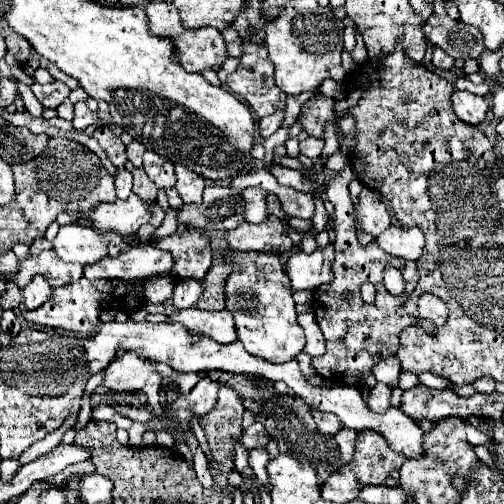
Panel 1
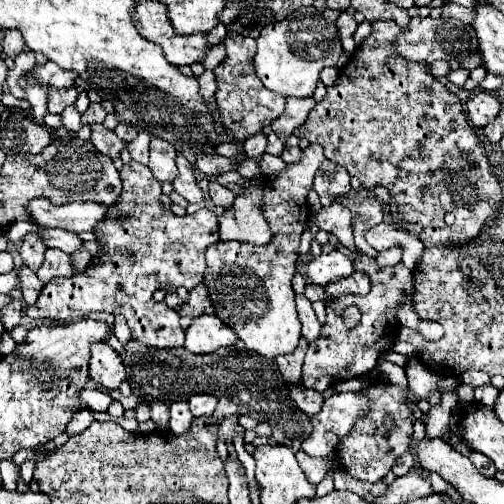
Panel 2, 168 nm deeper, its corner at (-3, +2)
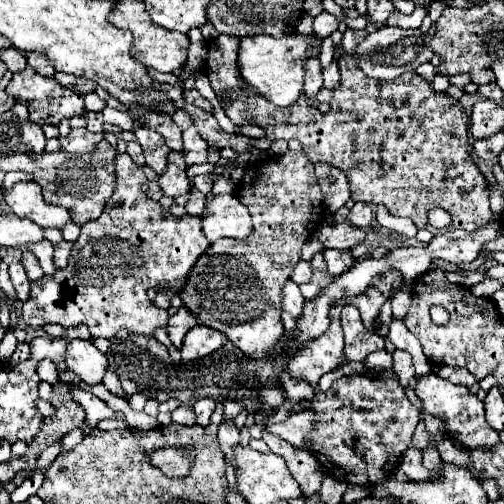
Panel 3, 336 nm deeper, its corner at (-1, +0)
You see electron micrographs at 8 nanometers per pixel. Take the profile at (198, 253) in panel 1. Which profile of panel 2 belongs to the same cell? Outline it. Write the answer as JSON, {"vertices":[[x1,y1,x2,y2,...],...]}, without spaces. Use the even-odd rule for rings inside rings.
{"vertices":[[139,162,123,164,119,174,123,182,123,192,117,198,117,202,111,204,111,218,107,218,107,222,99,222,99,226,95,226,93,230,99,242,101,258,95,258,95,262,87,266,85,272,91,272,91,276,75,274,71,278,59,278,59,280,47,282,41,290,39,300,33,306,27,306,27,316,37,318,37,320,49,318,49,320,73,322,73,320,79,320,87,312,121,314,127,320,133,340,139,340,147,346,157,346,157,348,183,346,185,332,179,326,179,314,167,308,165,302,155,302,153,292,159,286,197,286,203,282,205,250,213,242,219,242,217,214,209,208,203,208,195,214,175,216,169,208,165,208,159,202,161,184,153,178,151,170,145,164,139,164]]}

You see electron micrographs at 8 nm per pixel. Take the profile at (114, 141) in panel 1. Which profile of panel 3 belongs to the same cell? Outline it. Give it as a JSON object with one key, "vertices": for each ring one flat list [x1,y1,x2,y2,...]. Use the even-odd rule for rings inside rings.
{"vertices":[[75,128,71,130,67,136,61,136,61,148,73,154,85,154,85,152,93,152,95,146,105,140,103,132,89,132,87,128]]}

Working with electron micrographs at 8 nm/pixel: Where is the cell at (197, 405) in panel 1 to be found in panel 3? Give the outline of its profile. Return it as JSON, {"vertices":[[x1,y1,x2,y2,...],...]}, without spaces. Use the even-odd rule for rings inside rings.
{"vertices":[[211,398,197,400,193,410,195,410,195,416,197,416,197,424,205,426,205,424,209,424,209,418,211,418,211,414,215,410,215,400,211,400]]}

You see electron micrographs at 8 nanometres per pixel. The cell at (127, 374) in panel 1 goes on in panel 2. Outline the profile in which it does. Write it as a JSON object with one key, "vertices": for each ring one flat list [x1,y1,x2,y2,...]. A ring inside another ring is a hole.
{"vertices":[[99,342,99,344,91,346,89,378,107,390,119,388,119,384,127,378,125,366,123,366,119,354,109,344]]}

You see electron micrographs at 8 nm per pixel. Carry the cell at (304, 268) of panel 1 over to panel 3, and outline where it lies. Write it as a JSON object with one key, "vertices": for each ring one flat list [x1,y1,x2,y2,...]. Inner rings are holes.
{"vertices":[[323,250,323,256,325,256,325,264,327,264,327,274,329,276,339,276,341,272,347,272,355,264,353,256,347,250,345,252]]}

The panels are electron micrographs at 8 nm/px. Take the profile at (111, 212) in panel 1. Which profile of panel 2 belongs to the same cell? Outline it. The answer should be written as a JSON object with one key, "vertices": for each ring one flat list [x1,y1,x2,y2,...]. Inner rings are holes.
{"vertices":[[35,198,27,204,27,216,37,226,85,232,85,230,93,230,97,222,105,220,107,208,95,202,67,202,55,206,47,198]]}

